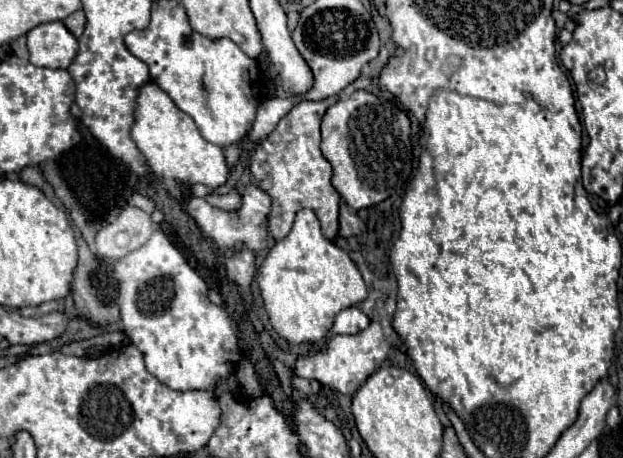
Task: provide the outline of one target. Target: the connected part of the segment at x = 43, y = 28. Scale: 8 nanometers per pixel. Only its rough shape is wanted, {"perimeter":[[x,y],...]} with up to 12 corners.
{"perimeter":[[60,22],[26,34],[30,62],[68,68],[78,40]]}

